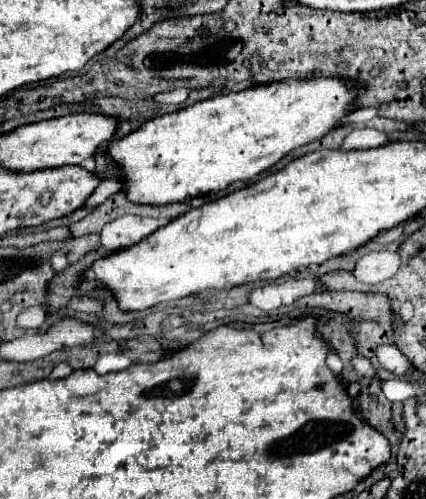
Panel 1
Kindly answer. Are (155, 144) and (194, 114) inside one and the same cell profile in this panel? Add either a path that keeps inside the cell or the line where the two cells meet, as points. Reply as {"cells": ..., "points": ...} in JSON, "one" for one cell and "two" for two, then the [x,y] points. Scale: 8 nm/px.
{"cells":"one","points":[[174,144]]}

